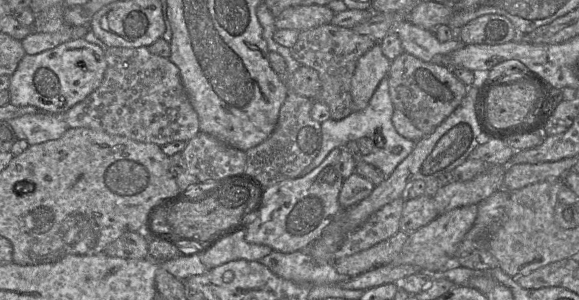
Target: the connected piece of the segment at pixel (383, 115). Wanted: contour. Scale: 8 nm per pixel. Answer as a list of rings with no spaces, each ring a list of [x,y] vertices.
[[[386,76],[381,80],[365,109],[352,111],[347,117],[341,120],[329,118],[321,123],[322,144],[320,151],[311,164],[303,171],[302,175],[319,167],[333,149],[345,147],[349,141],[357,141],[362,137],[373,139],[377,146],[370,154],[363,155],[362,160],[381,170],[386,177],[391,175],[398,164],[412,152],[416,144],[413,140],[403,137],[396,131],[392,123],[393,112],[394,106],[390,97],[388,78]]]

